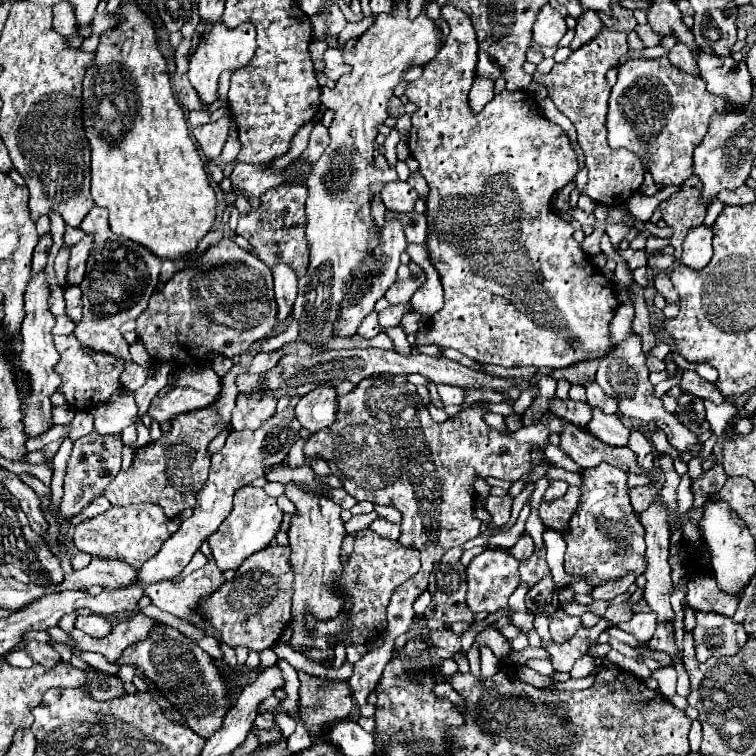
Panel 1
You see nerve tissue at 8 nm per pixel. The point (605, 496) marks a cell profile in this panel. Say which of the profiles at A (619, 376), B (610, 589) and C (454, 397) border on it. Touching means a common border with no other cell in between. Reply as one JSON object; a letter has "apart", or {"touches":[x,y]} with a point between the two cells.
{"A":"apart","B":{"touches":[617,578]},"C":"apart"}

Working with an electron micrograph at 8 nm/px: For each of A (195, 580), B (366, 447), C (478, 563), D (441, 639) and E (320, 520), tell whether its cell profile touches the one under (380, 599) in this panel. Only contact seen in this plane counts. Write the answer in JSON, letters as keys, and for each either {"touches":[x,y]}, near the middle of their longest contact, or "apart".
{"A":"apart","B":{"touches":[402,583]},"C":"apart","D":"apart","E":{"touches":[321,621]}}

